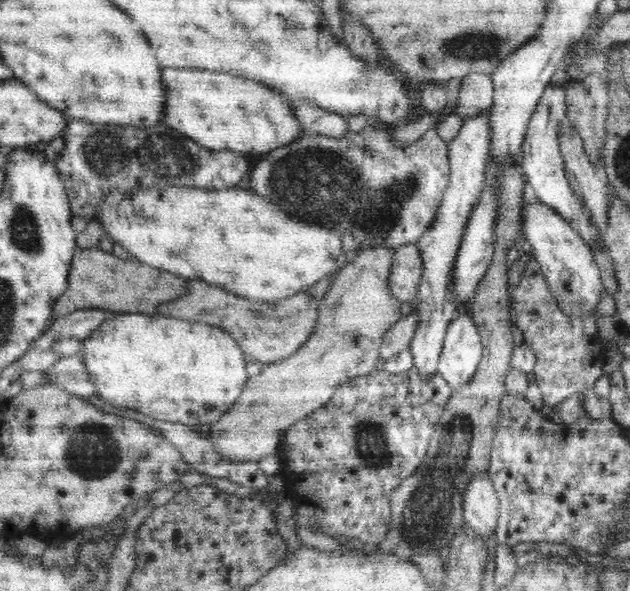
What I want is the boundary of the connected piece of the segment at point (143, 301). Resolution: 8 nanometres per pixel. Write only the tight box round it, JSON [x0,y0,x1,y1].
[51,247,188,317]

